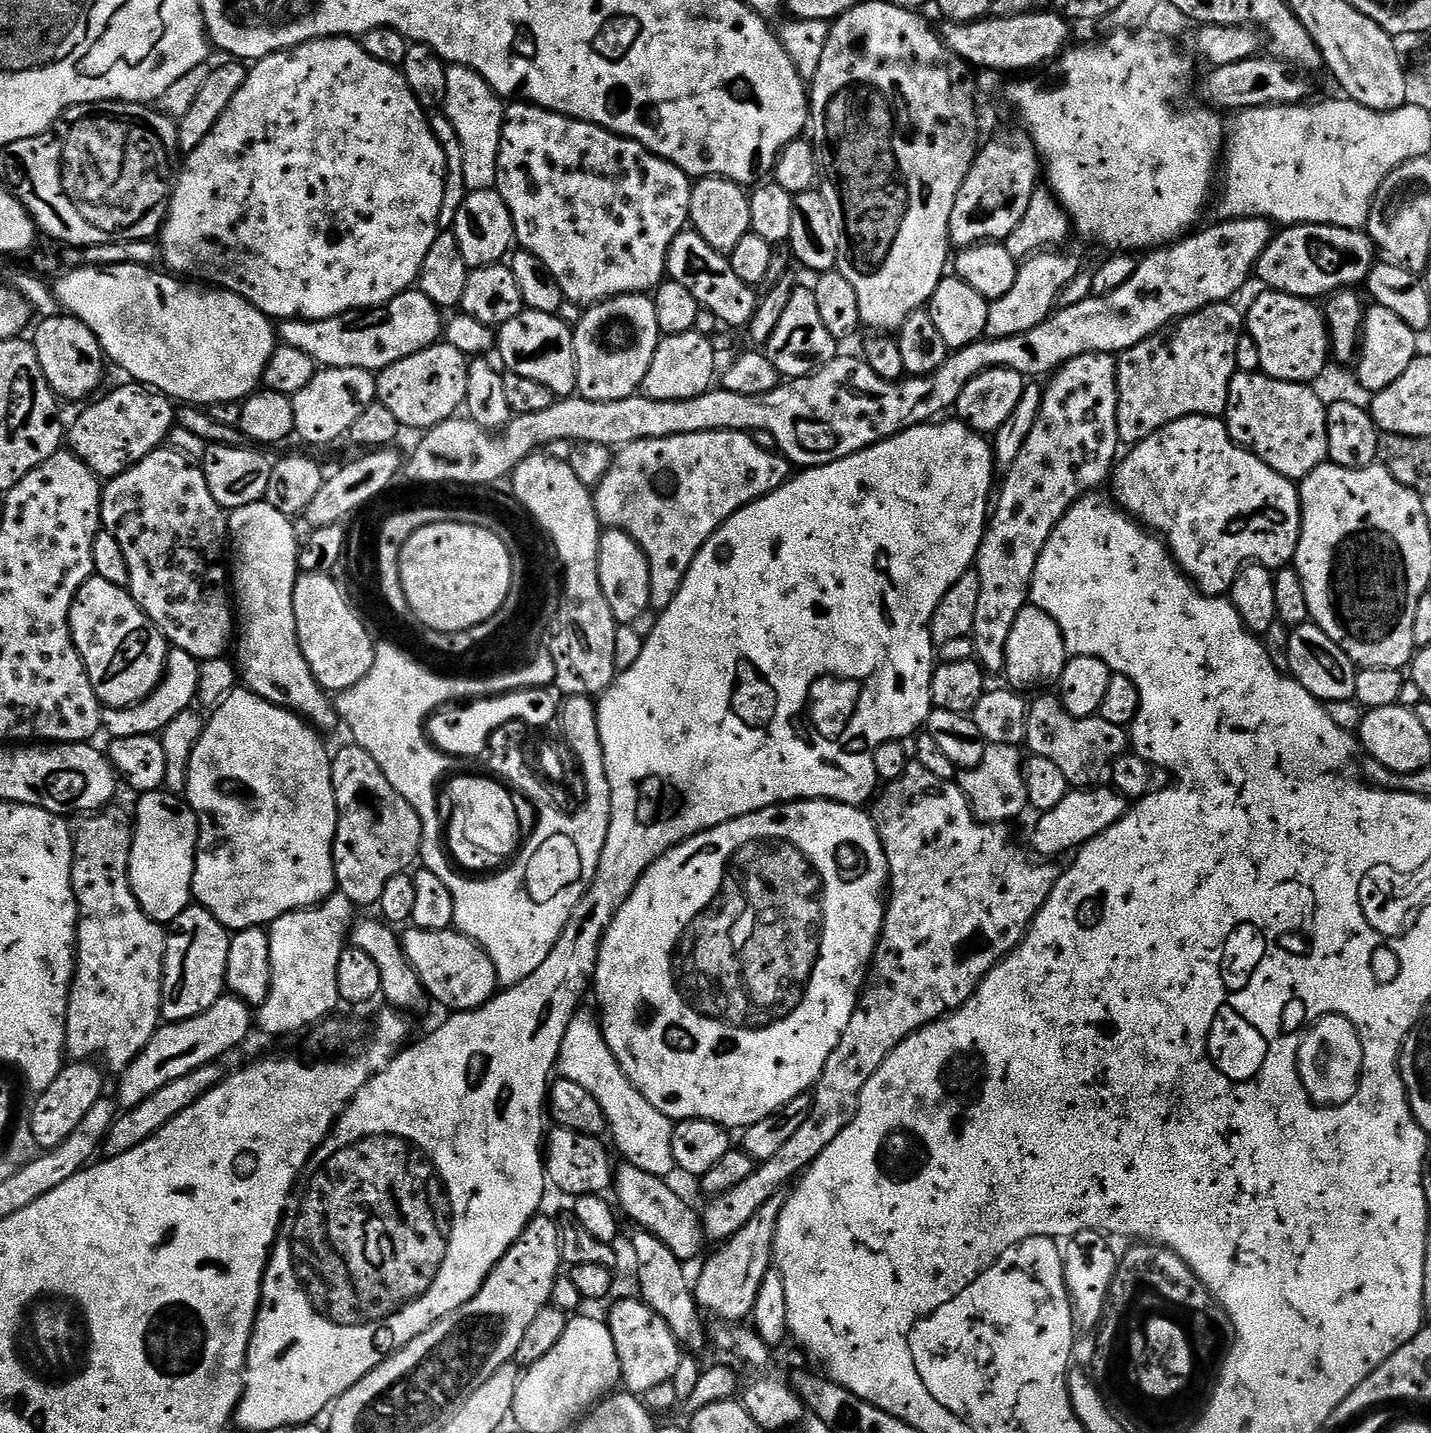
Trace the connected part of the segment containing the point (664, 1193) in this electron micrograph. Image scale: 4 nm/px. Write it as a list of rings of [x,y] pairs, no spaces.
[[[620,1162],[614,1168],[614,1200],[619,1211],[636,1223],[637,1229],[654,1234],[654,1238],[666,1242],[666,1246],[674,1250],[674,1254],[681,1262],[689,1262],[688,1260],[694,1259],[703,1250],[704,1244],[706,1245],[702,1216],[697,1209],[695,1212],[668,1183],[663,1176],[646,1174],[646,1170],[638,1170],[638,1166]]]

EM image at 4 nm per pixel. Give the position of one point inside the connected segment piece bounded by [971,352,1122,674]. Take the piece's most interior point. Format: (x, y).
(1072, 449)

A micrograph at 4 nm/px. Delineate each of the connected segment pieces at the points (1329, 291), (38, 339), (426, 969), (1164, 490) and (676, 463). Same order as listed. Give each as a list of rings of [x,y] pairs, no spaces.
[[[1293,224],[1273,235],[1270,246],[1266,246],[1262,258],[1258,258],[1254,276],[1264,283],[1265,289],[1273,292],[1328,298],[1363,285],[1377,260],[1378,249],[1367,231],[1329,224]]]
[[[59,315],[46,317],[40,325],[37,323],[36,333],[30,336],[30,343],[38,354],[38,366],[42,366],[46,382],[57,397],[61,401],[87,401],[101,391],[100,383],[104,380],[104,364],[106,365],[104,350],[100,347],[100,340],[94,330],[90,330],[86,322],[77,316]]]
[[[415,926],[408,930],[400,936],[400,944],[431,999],[433,996],[442,1007],[452,1012],[468,1012],[472,1008],[481,1008],[496,995],[496,964],[475,940],[455,930],[431,932]]]
[[[1187,416],[1181,420],[1175,420],[1166,425],[1162,430],[1150,434],[1142,442],[1131,445],[1127,449],[1128,457],[1121,459],[1115,465],[1110,476],[1112,484],[1111,495],[1115,503],[1123,508],[1133,520],[1144,525],[1155,535],[1161,537],[1168,550],[1172,554],[1173,560],[1179,564],[1184,575],[1204,593],[1205,596],[1224,596],[1231,593],[1234,578],[1240,573],[1240,569],[1245,564],[1261,564],[1273,570],[1287,568],[1295,561],[1298,550],[1298,538],[1300,537],[1300,490],[1293,481],[1286,479],[1282,474],[1275,472],[1269,464],[1262,462],[1253,452],[1247,448],[1241,448],[1232,435],[1228,433],[1228,425],[1223,419],[1215,416]]]
[[[703,432],[702,434],[678,434],[670,438],[654,438],[653,440],[639,440],[633,444],[627,444],[625,448],[619,449],[613,455],[612,465],[604,472],[604,477],[600,483],[595,485],[594,499],[596,501],[596,517],[600,520],[605,529],[617,528],[630,538],[638,542],[638,546],[646,554],[648,565],[650,566],[650,605],[653,609],[662,610],[674,602],[674,594],[682,586],[694,558],[702,550],[702,546],[715,534],[724,523],[736,513],[740,508],[747,504],[753,504],[758,498],[769,496],[774,490],[778,490],[793,475],[794,468],[785,456],[780,455],[779,451],[771,452],[758,446],[755,435],[747,432]]]

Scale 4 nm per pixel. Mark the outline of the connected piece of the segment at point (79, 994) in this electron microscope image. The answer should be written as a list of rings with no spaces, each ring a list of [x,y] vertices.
[[[117,806],[101,808],[99,812],[80,814],[71,821],[72,829],[72,889],[76,895],[76,910],[78,919],[76,921],[76,971],[72,974],[72,989],[68,991],[68,1009],[66,1010],[66,1034],[64,1035],[64,1051],[76,1062],[99,1062],[109,1073],[119,1074],[124,1072],[142,1054],[142,1050],[154,1038],[157,1028],[161,1027],[162,1017],[160,1007],[162,1006],[162,986],[164,985],[164,955],[168,938],[166,928],[159,920],[152,920],[142,910],[134,890],[130,886],[130,850],[132,849],[132,829],[134,820]]]

